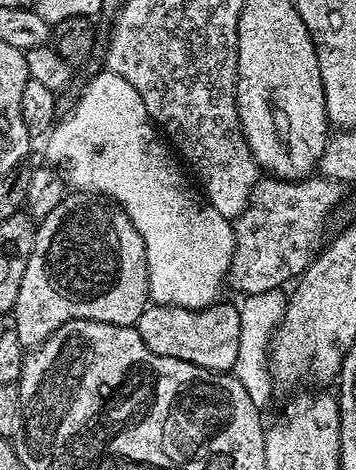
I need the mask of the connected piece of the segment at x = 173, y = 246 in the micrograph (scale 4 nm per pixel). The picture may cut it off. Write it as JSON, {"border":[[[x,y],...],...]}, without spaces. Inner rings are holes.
{"border":[[[102,70],[82,90],[73,113],[66,120],[61,118],[54,123],[45,142],[45,156],[49,159],[46,161],[60,169],[64,179],[70,185],[74,184],[74,189],[111,198],[112,203],[118,204],[127,218],[131,218],[135,230],[139,230],[147,254],[149,299],[152,303],[176,308],[206,308],[222,299],[221,284],[223,288],[235,250],[230,217],[219,214],[219,210],[212,208],[195,191],[186,169],[179,163],[170,145],[159,135],[152,118],[147,114],[147,106],[143,106],[139,90],[135,90],[127,78]]]}

